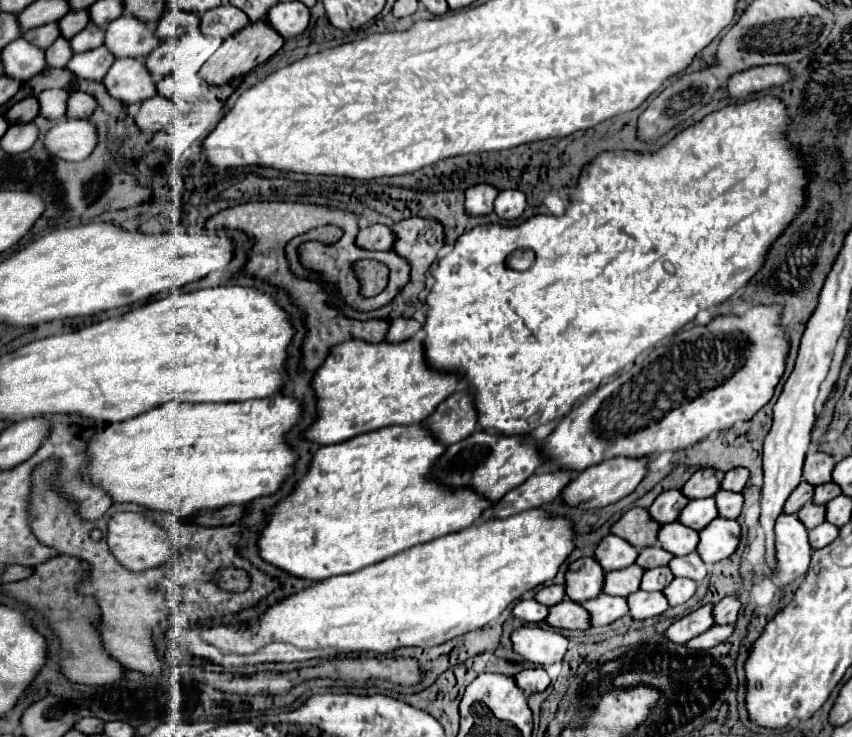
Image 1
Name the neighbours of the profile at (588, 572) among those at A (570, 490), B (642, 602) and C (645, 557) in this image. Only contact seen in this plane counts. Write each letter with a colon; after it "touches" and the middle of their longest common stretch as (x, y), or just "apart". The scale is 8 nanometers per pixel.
A: apart
B: apart
C: apart

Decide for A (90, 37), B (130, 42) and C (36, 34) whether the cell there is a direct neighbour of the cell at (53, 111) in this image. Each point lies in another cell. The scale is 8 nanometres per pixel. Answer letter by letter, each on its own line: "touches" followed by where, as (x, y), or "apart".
A: apart
B: apart
C: apart

